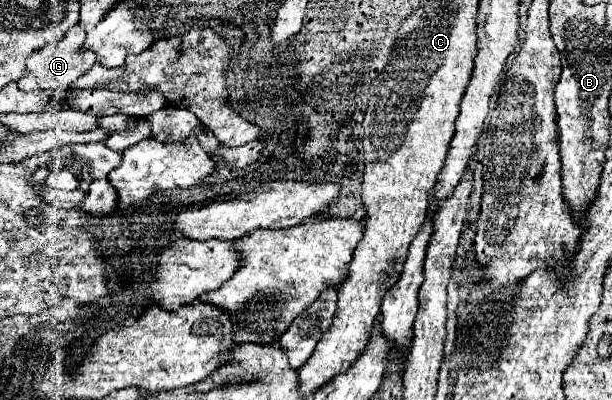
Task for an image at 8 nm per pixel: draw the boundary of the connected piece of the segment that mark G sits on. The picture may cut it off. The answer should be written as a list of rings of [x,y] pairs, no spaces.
[[[72,27],[64,37],[60,37],[58,43],[48,45],[40,51],[34,51],[26,61],[26,67],[28,67],[26,73],[28,75],[18,79],[18,87],[22,91],[32,91],[32,89],[48,89],[48,91],[58,91],[60,89],[60,91],[64,91],[64,89],[68,89],[96,61],[92,51],[82,49],[84,37],[86,37],[86,33],[80,27]]]

